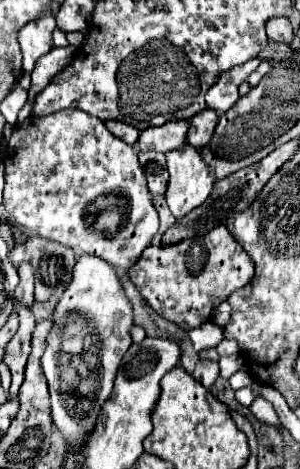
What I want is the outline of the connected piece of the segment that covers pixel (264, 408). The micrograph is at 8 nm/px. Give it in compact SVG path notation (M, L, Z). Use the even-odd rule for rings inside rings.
M255 397L255 401L251 403L249 409L251 409L251 413L253 413L259 421L269 423L269 425L273 425L273 427L279 427L279 425L281 425L281 421L277 419L277 413L275 413L273 405L271 405L267 399L263 399L263 397Z

